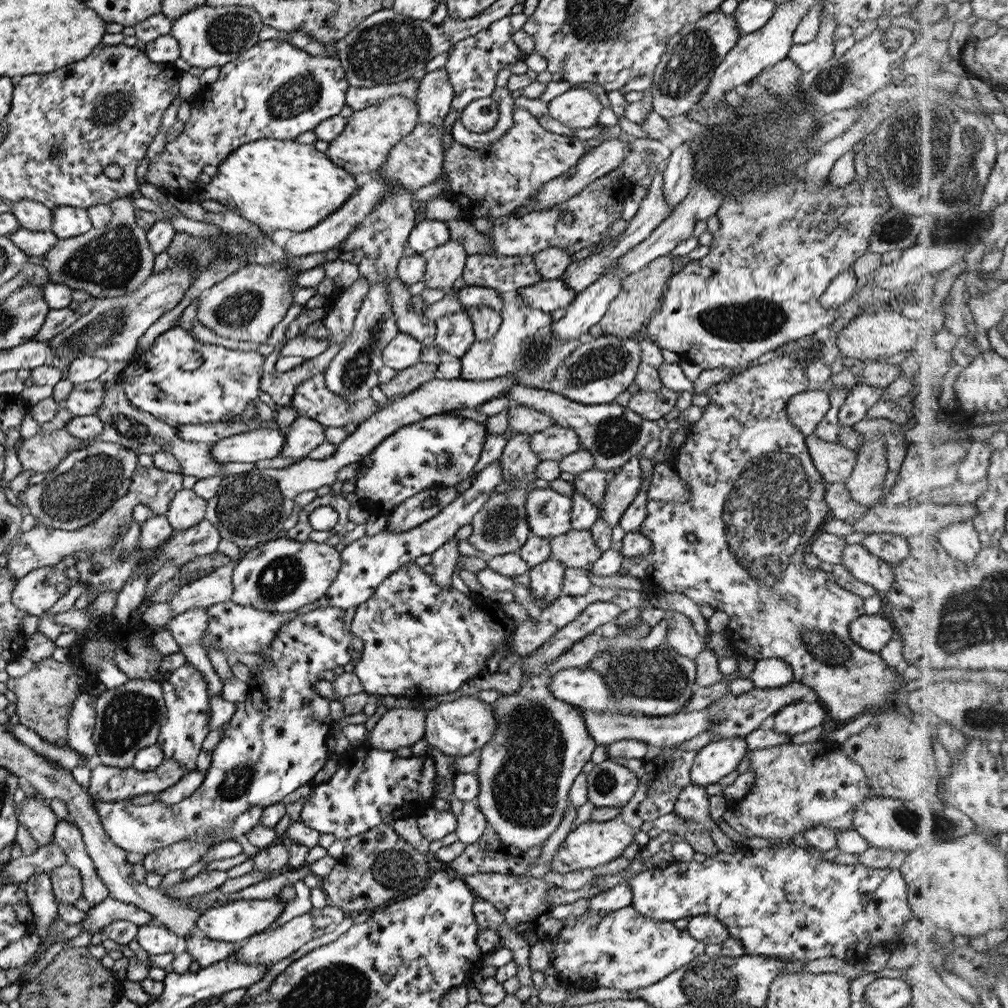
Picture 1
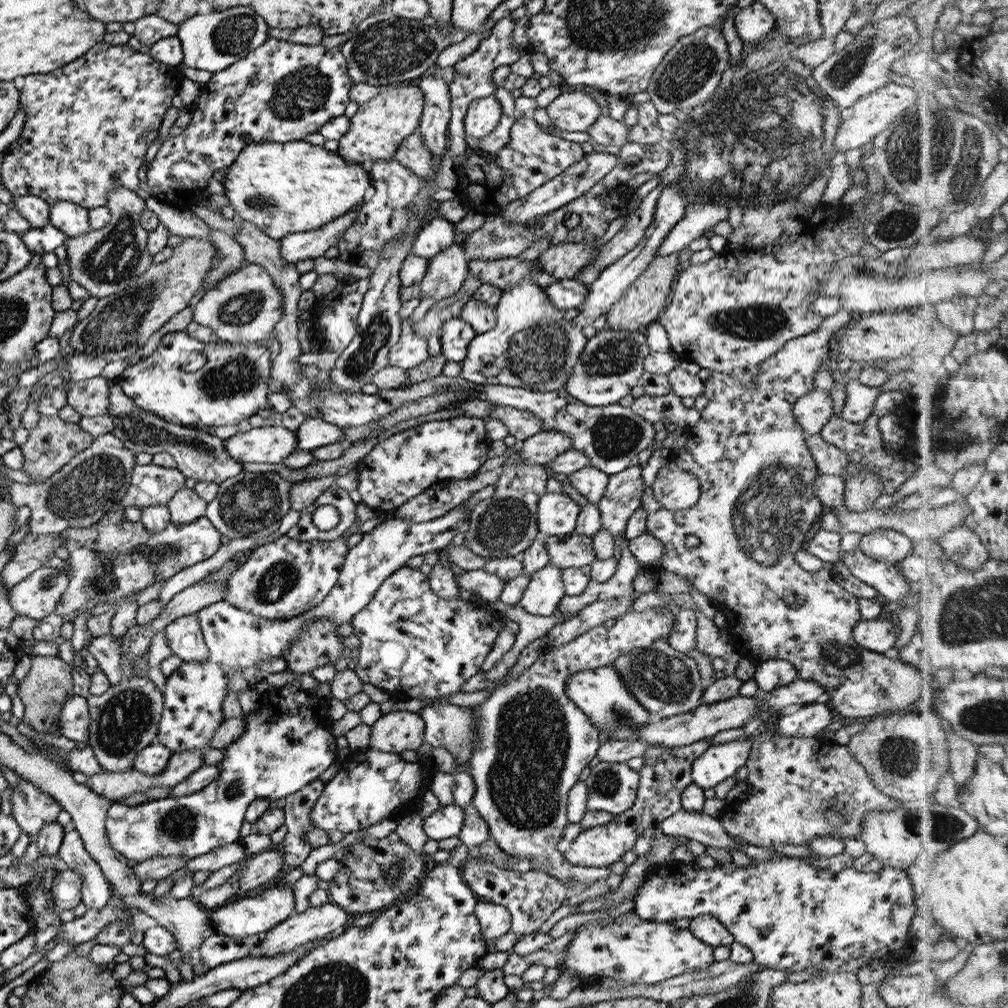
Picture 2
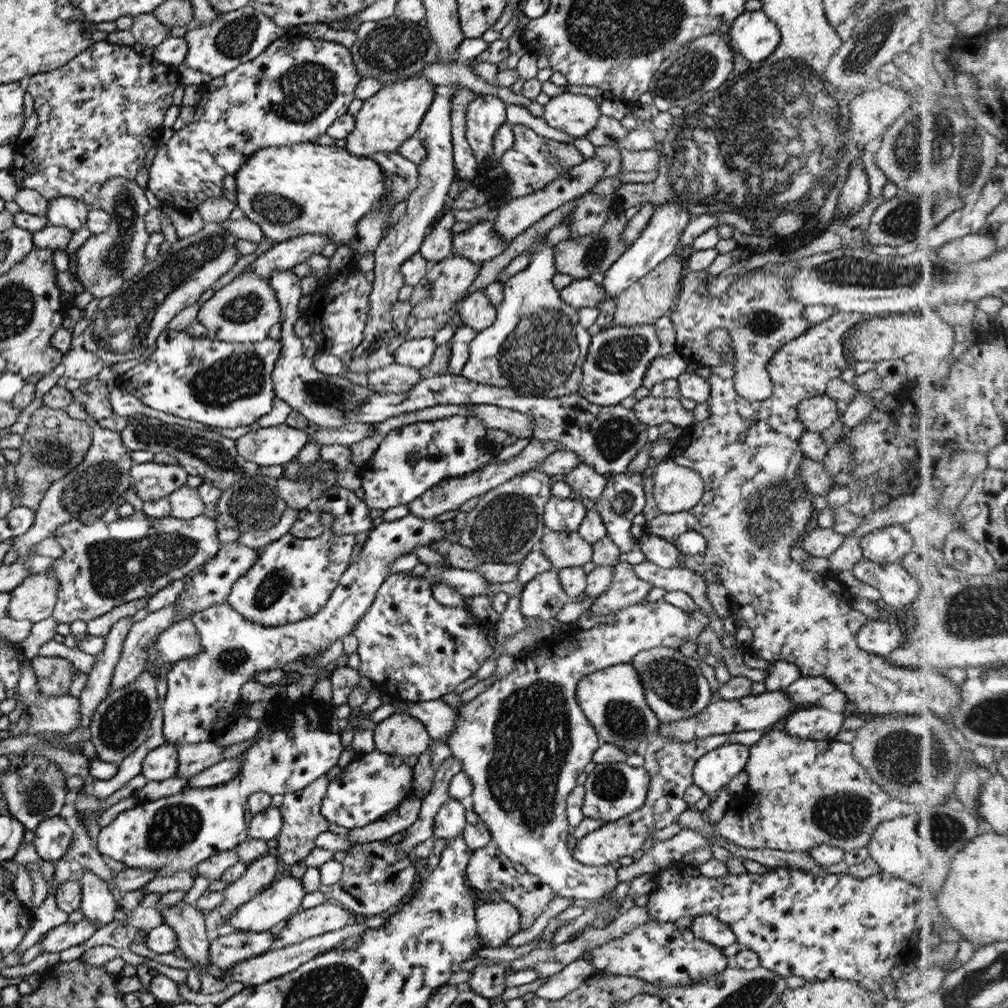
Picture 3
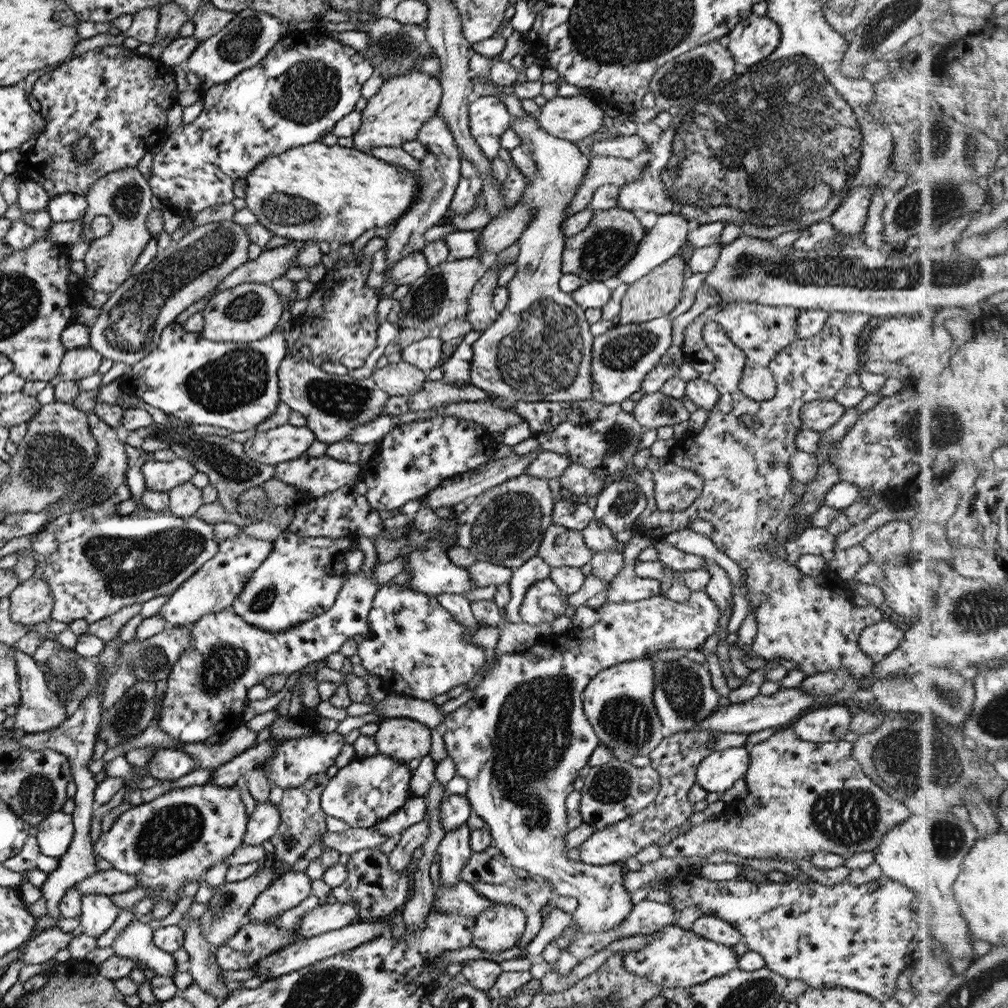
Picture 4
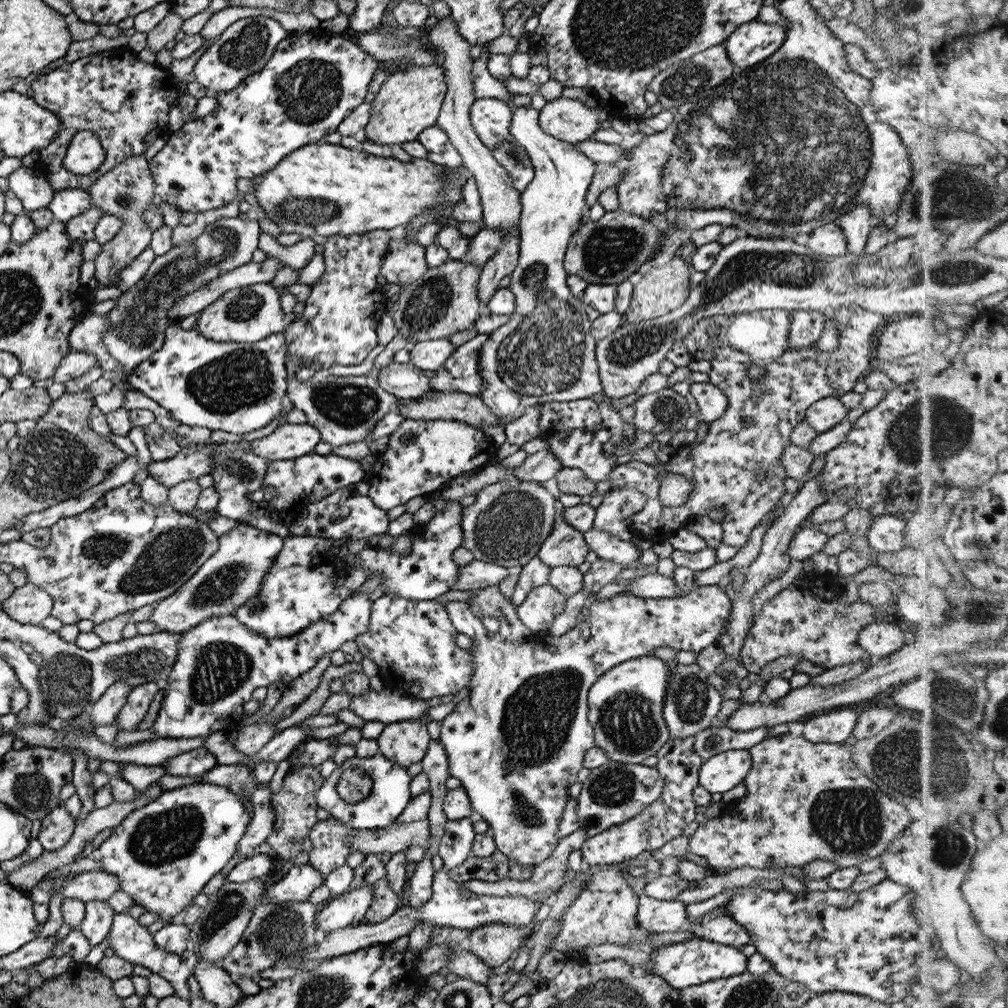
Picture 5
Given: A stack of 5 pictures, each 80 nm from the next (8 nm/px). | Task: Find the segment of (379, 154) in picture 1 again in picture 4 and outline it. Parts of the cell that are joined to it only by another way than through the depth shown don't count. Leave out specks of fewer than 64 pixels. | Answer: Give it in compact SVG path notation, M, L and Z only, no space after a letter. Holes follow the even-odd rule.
M418 70L380 82L377 92L360 110L359 128L351 136L352 148L369 155L372 149L401 147L401 144L414 140L423 123L437 112L441 95L440 80Z

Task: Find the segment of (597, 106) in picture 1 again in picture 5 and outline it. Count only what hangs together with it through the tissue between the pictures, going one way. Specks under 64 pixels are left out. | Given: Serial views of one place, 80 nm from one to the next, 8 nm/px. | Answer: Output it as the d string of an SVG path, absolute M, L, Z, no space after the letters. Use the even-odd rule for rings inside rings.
M562 96L546 101L538 110L541 131L555 140L573 145L590 140L602 120L609 120L603 108L588 108L578 100Z

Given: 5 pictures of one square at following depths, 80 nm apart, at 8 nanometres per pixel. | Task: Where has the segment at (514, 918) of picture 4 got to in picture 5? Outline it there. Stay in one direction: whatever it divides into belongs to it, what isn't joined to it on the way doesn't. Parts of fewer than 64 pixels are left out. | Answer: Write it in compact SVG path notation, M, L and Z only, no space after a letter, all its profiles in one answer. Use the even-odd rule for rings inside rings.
M486 924L474 928L468 934L464 947L470 954L483 960L489 968L495 968L511 958L511 954L529 934L529 924L516 927L506 924Z

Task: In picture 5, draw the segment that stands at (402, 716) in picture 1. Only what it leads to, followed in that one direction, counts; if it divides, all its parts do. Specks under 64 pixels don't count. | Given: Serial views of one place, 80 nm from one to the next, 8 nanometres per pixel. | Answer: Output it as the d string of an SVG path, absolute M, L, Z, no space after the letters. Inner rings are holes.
M397 721L384 725L375 739L378 754L393 764L407 768L410 764L419 763L429 744L426 723L420 721Z

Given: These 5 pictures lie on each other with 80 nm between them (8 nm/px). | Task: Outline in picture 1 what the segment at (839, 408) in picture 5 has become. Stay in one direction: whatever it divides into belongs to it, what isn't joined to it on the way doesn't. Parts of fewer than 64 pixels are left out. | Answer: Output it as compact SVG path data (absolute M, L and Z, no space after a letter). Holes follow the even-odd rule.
M819 390L803 391L790 396L784 409L789 422L799 429L804 437L809 436L827 409L828 393Z

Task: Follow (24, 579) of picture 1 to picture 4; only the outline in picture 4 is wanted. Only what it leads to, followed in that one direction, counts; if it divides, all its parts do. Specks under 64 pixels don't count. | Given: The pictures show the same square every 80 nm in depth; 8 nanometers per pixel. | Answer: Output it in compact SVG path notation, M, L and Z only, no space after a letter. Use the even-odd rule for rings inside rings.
M29 577L8 594L9 618L13 624L29 627L39 622L49 622L53 597L43 578Z

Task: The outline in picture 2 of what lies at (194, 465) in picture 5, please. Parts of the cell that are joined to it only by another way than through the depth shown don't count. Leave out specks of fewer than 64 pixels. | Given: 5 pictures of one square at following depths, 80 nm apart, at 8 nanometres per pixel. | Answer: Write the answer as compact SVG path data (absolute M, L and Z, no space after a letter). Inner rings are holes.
M152 462L135 465L131 470L130 486L116 509L127 510L131 505L139 508L167 505L177 491L184 488L184 477L176 468L163 468Z

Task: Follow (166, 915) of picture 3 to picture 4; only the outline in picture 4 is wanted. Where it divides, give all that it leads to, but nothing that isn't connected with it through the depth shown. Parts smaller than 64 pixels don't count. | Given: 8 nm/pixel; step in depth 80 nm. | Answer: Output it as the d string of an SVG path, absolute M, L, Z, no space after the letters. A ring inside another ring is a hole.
M186 911L177 924L183 931L182 948L189 955L187 973L209 998L213 1000L221 998L221 1002L225 1002L231 991L225 989L226 982L216 964L214 949L202 937L198 922L199 919L190 918Z

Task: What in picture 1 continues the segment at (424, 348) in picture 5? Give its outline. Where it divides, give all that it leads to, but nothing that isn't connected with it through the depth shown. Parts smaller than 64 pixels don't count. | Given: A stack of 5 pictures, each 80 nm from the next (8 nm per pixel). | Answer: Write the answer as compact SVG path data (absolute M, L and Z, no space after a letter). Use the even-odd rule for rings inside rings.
M397 333L380 352L381 362L396 371L419 361L421 345L410 334Z

